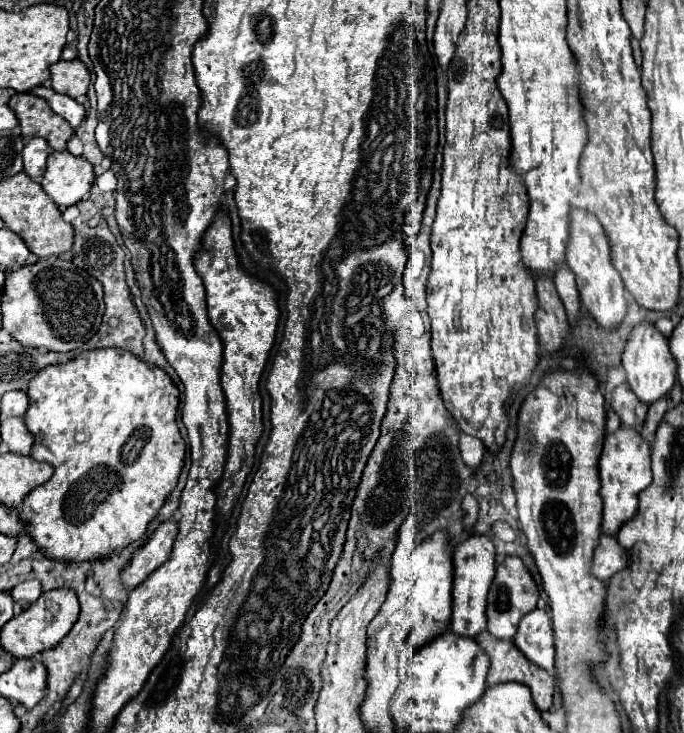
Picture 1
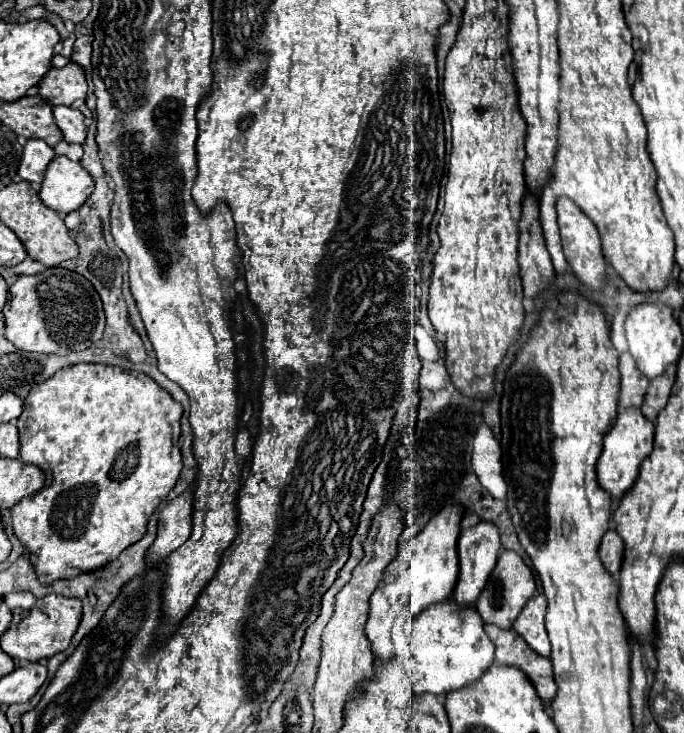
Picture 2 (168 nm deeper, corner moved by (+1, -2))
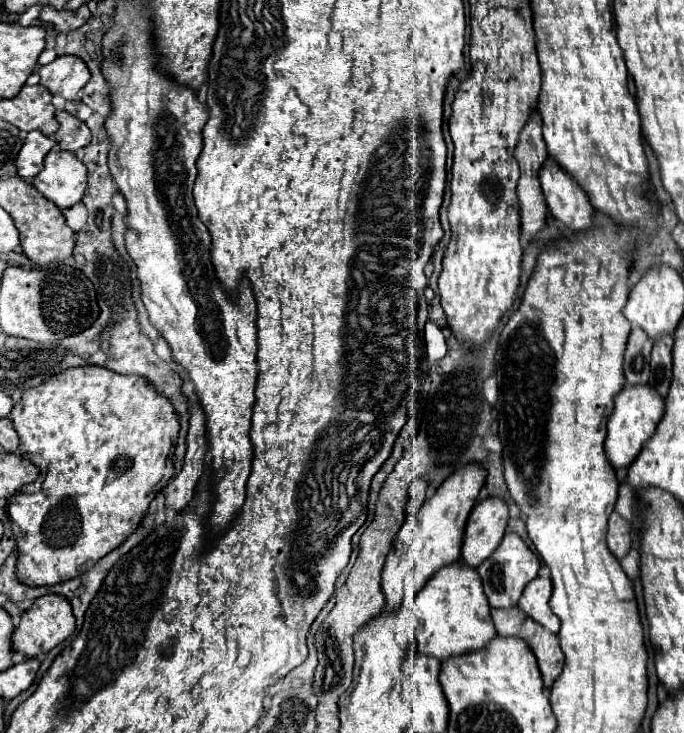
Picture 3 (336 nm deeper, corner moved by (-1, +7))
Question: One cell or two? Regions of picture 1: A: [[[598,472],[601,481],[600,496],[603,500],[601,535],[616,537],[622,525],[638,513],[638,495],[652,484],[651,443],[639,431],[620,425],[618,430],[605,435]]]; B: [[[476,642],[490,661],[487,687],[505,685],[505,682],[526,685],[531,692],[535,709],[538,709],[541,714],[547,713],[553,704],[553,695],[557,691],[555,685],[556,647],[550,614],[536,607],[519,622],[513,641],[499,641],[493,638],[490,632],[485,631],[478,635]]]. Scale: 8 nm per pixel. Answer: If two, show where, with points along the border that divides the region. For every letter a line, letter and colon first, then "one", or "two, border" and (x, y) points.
A: one
B: two, border (513, 641), (514, 645), (530, 661), (555, 676)

